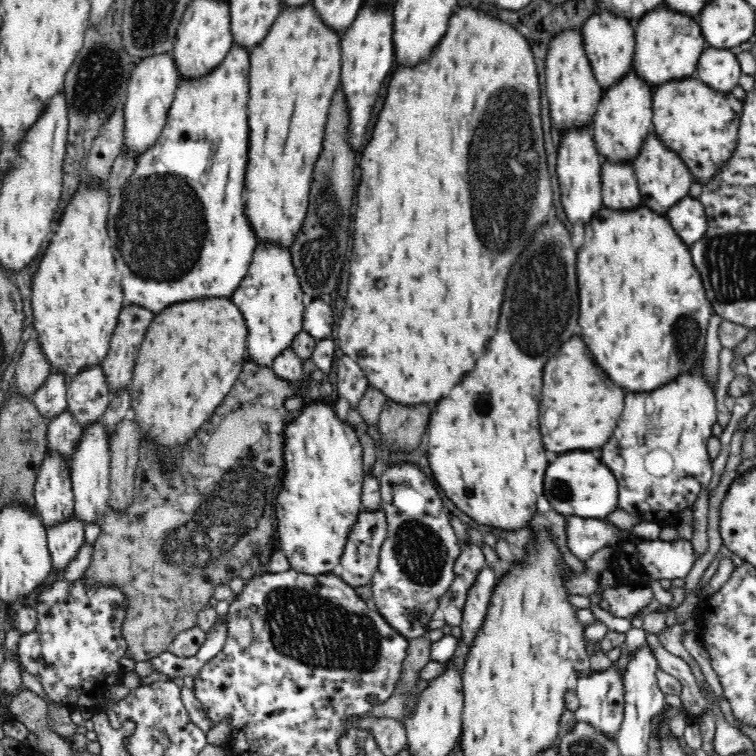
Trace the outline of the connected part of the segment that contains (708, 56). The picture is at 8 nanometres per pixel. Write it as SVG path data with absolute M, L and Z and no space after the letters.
M706 47L701 54L696 77L720 94L731 93L739 85L741 68L732 50Z

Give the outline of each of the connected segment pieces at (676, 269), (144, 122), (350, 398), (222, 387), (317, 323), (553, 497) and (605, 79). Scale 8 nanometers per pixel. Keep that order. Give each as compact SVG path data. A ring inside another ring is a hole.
M644 206L634 210L634 212L610 212L606 208L600 210L598 216L594 216L594 222L590 222L586 228L586 242L578 250L576 270L578 270L578 286L580 286L580 306L578 306L580 318L578 318L578 324L584 332L580 336L582 336L584 344L590 348L594 360L600 364L602 372L612 380L614 386L622 388L624 392L632 392L632 394L648 394L648 392L654 392L654 390L677 381L684 375L696 373L703 361L706 332L710 328L710 319L716 312L706 296L701 276L693 265L691 250L674 233L674 229L666 217L659 216Z
M170 54L153 56L134 66L132 76L127 82L126 100L122 108L124 124L119 153L122 159L128 161L132 159L137 162L157 143L166 124L179 83L178 73Z
M344 355L338 361L337 391L340 400L348 402L352 410L359 407L367 391L368 383L362 371L354 364L352 359Z
M204 299L189 303L178 304L176 307L168 308L162 312L162 316L153 318L153 322L148 327L145 339L138 349L136 356L136 364L133 372L133 379L128 390L130 395L130 404L132 411L132 420L134 426L138 429L140 435L140 445L148 445L152 451L153 458L155 458L154 467L166 477L177 477L181 473L182 453L188 446L188 443L198 434L200 428L205 426L206 422L214 416L217 408L225 401L225 398L232 390L234 383L237 382L242 369L246 363L246 326L242 314L231 300L210 300Z
M314 300L305 307L303 330L311 337L320 342L330 339L332 330L334 330L334 313L333 309L324 305L322 300Z
M568 452L558 456L546 470L544 495L552 511L565 518L602 519L618 506L618 485L612 471L598 460L592 452Z
M594 12L581 30L581 35L584 54L592 67L598 88L604 94L609 88L621 83L633 70L635 29L614 15Z

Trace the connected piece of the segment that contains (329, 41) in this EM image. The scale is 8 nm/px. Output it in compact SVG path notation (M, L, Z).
M312 5L301 8L300 11L281 11L270 29L269 35L259 47L255 48L253 53L249 54L249 105L248 111L248 150L246 150L246 168L244 168L243 181L243 214L246 218L250 231L254 233L254 239L257 240L258 248L280 248L289 252L294 248L294 244L298 242L297 236L301 234L302 227L306 222L306 216L310 210L310 192L313 174L316 168L316 163L324 150L326 129L329 123L329 114L333 103L334 95L340 86L341 80L341 44L338 42L338 37L326 29L326 25L322 25L318 20L318 15L314 13Z

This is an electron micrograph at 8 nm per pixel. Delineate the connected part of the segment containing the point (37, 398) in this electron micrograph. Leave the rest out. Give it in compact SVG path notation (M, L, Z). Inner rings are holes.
M52 373L44 386L33 394L30 402L38 409L38 414L49 423L68 411L67 382L64 382L62 376Z

